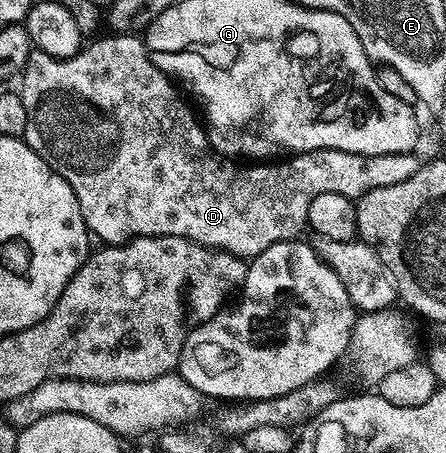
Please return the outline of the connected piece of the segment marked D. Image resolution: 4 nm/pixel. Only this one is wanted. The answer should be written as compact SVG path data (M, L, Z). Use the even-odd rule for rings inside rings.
M136 34L111 35L101 35L99 38L93 39L89 43L93 43L89 48L88 45L81 47L79 52L75 52L73 56L65 60L59 60L50 54L34 50L18 80L20 83L18 91L26 106L26 130L22 137L24 143L29 144L72 187L80 203L82 218L86 222L89 233L95 239L97 236L100 242L105 245L127 244L128 241L135 240L138 236L177 236L193 240L195 244L205 244L207 248L215 248L221 252L232 252L241 258L251 258L262 254L262 250L266 250L278 242L297 239L301 235L299 232L308 228L310 202L314 202L314 198L318 198L318 194L342 194L346 198L357 201L370 190L378 190L378 186L395 186L397 182L410 178L410 174L414 174L421 166L421 157L416 157L416 154L412 152L367 156L366 154L350 154L346 150L319 148L313 152L289 155L279 162L260 162L252 166L256 168L243 168L240 165L243 163L232 158L225 158L214 151L211 142L208 141L205 125L201 123L198 116L198 121L196 121L191 106L180 97L181 89L173 83L165 72L158 70L158 66L154 66L154 62L148 56L148 48L143 39Z

